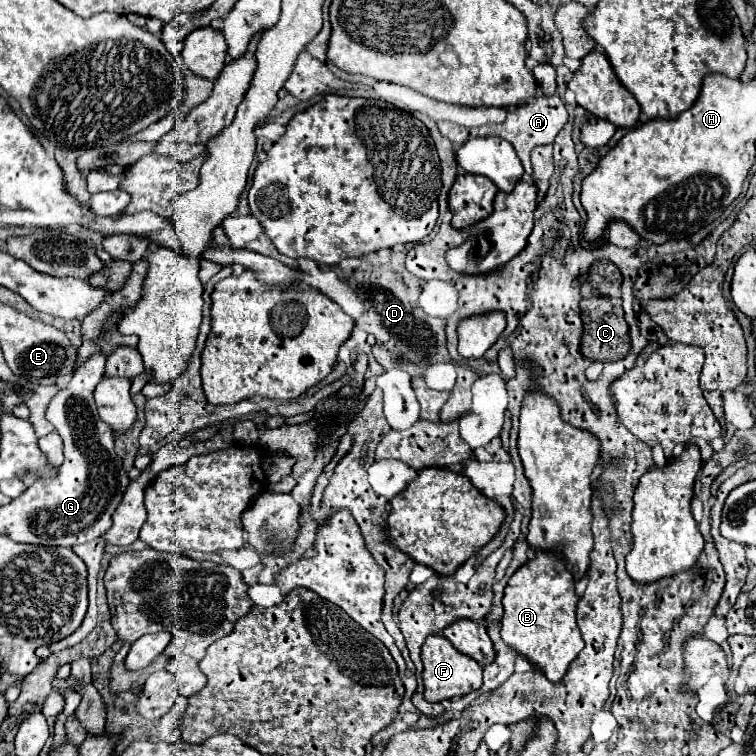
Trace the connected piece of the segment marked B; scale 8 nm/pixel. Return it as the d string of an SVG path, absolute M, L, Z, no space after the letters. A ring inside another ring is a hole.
M535 550L535 556L509 578L505 588L501 638L515 652L525 654L537 664L555 684L561 682L571 660L583 650L583 638L575 622L577 602L579 596L575 594L573 574L567 570L565 560L559 560L559 554L551 550Z

